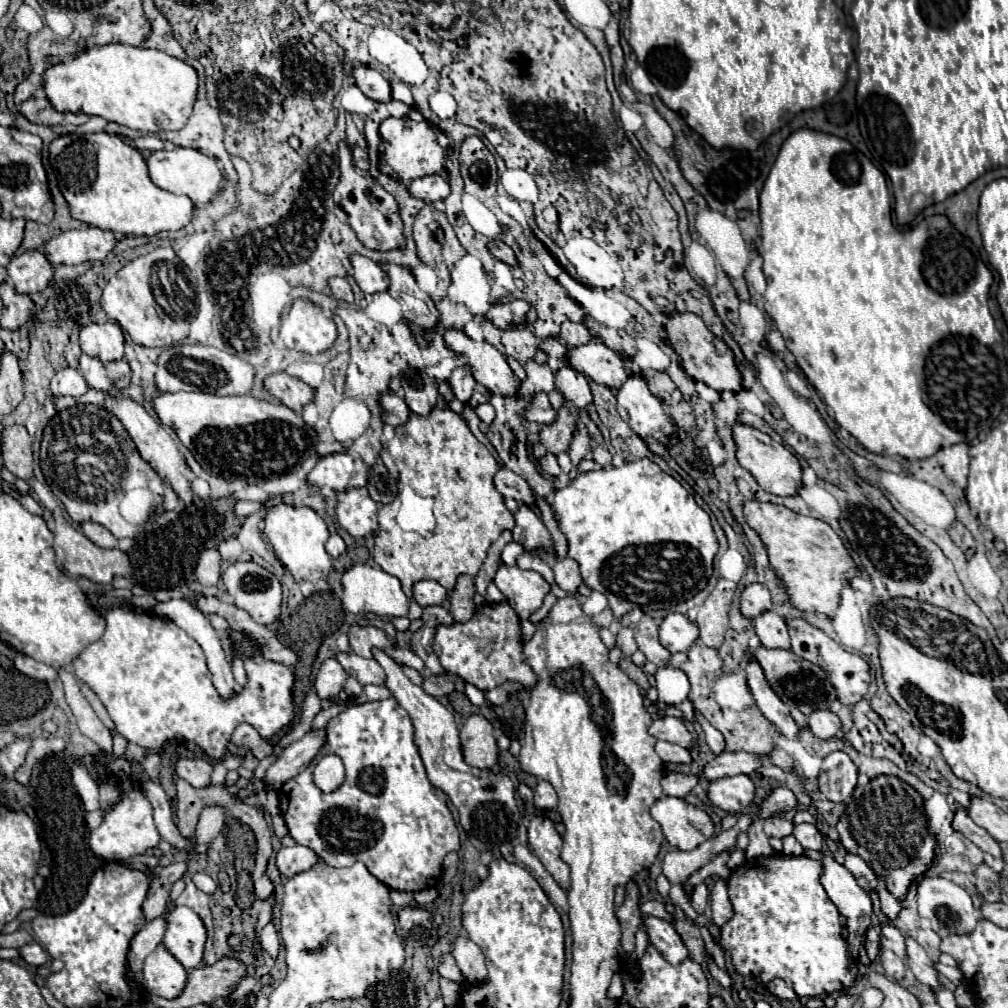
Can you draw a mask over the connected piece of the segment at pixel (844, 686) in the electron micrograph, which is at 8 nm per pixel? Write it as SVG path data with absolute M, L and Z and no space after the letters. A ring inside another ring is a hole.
M802 619L788 621L788 629L790 629L790 639L792 639L792 653L796 653L798 657L808 659L810 663L816 663L820 669L824 669L828 673L828 677L830 677L830 683L836 687L838 699L842 703L852 707L854 703L858 703L866 695L868 683L870 683L870 667L860 655L844 651L836 641L832 641L820 629L808 625Z

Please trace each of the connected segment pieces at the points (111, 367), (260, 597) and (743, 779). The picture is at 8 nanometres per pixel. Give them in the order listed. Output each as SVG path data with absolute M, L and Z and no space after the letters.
M110 361L104 365L108 371L108 379L112 379L112 387L122 391L130 385L130 367L126 361Z
M232 563L222 581L234 599L234 605L244 609L256 623L272 625L280 615L282 587L278 579L256 563Z
M734 775L722 777L710 783L708 799L712 805L728 811L740 813L754 797L754 783L748 775Z

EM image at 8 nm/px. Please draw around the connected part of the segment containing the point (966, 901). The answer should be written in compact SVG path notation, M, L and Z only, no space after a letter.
M922 877L918 881L918 913L920 917L930 921L930 927L940 935L940 937L948 937L954 933L970 933L978 919L982 919L980 911L974 909L970 895L956 883L942 879L942 877Z

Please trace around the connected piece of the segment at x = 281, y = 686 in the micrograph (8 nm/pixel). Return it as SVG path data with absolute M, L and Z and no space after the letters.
M114 607L106 615L106 633L86 647L72 663L74 675L86 683L102 701L106 711L110 713L110 719L114 721L120 735L124 735L130 743L136 743L144 749L160 749L164 741L194 741L200 745L210 757L220 759L226 755L226 745L230 741L232 731L240 723L250 723L258 729L258 733L268 739L280 729L284 729L294 713L292 713L292 685L294 675L292 669L274 663L274 661L254 661L246 659L244 669L248 675L248 685L232 699L222 701L212 685L212 675L206 667L204 651L202 647L176 623L170 619L156 619L150 615L144 615L129 611L124 607Z

